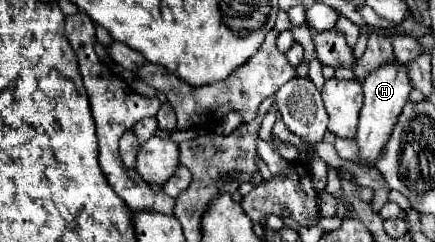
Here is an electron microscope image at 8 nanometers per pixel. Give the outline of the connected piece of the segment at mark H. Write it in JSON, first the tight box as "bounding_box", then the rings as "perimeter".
{"bounding_box":[356,58,412,164],"perimeter":[[[392,58],[390,62],[378,66],[370,76],[366,76],[366,80],[362,82],[362,90],[364,90],[364,106],[360,112],[356,142],[360,148],[362,162],[374,164],[380,158],[382,148],[388,142],[390,132],[396,124],[396,118],[402,112],[404,104],[408,102],[408,94],[412,90],[410,74],[406,72],[406,62],[398,62],[396,58]]]}

